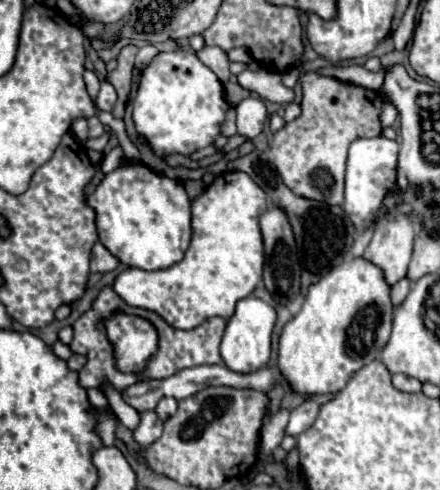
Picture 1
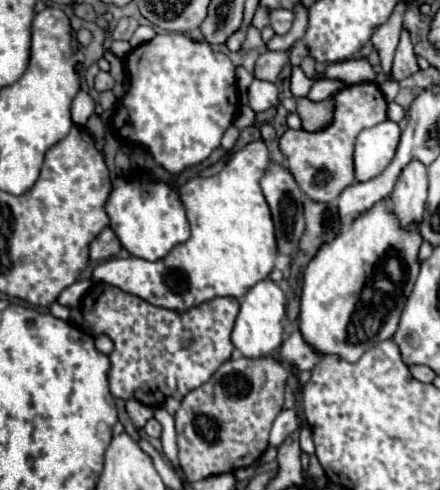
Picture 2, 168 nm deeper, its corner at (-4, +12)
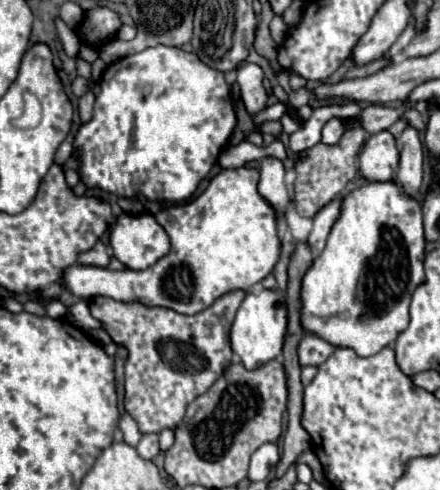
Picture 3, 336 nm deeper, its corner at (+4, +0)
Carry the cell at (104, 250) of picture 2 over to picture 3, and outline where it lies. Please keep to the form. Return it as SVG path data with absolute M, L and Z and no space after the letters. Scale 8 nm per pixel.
M99 240L91 250L87 252L81 252L79 258L77 258L77 264L87 264L87 266L109 266L109 252L107 252L107 246Z

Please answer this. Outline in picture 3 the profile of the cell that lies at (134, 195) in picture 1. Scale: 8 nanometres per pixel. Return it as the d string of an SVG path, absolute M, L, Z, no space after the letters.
M143 212L143 214L121 214L117 220L115 220L115 226L111 228L111 236L109 236L109 244L113 248L113 256L123 262L127 268L131 270L145 270L149 266L153 266L159 258L163 258L169 248L171 248L171 242L169 242L169 236L167 232L163 230L163 226L155 220L153 214L149 212Z

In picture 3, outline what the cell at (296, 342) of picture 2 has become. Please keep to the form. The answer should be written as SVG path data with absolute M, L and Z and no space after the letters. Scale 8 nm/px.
M305 334L301 338L301 342L299 342L297 356L299 356L299 362L301 362L303 368L305 366L319 366L331 356L333 350L335 348L331 344L327 344L325 340L321 340L321 338L313 336L313 334Z

